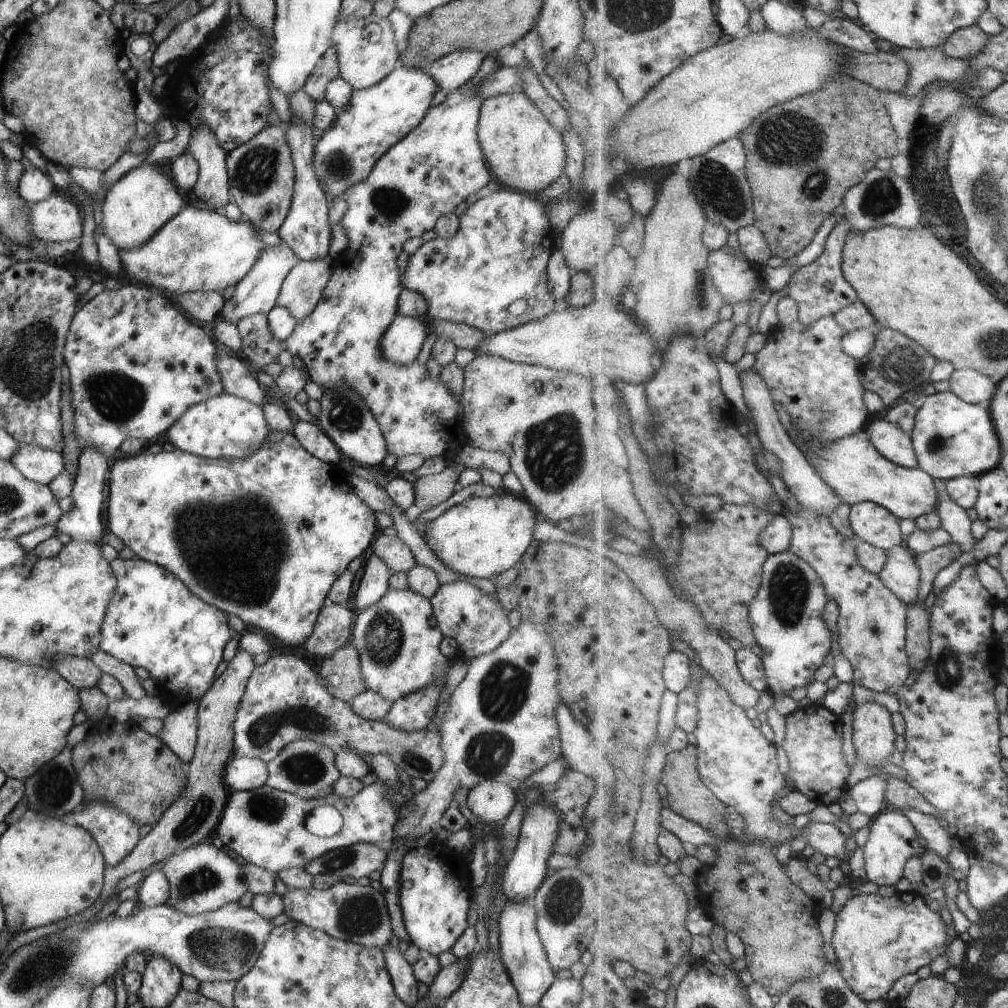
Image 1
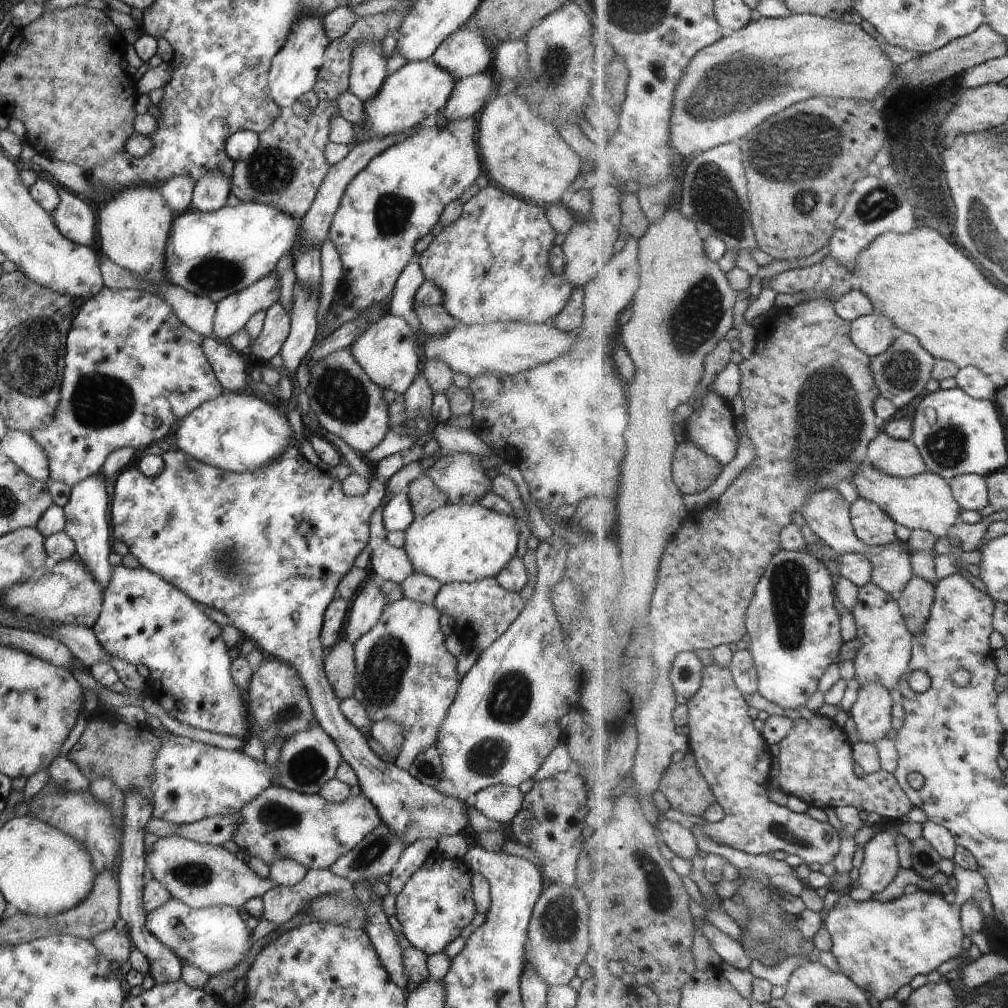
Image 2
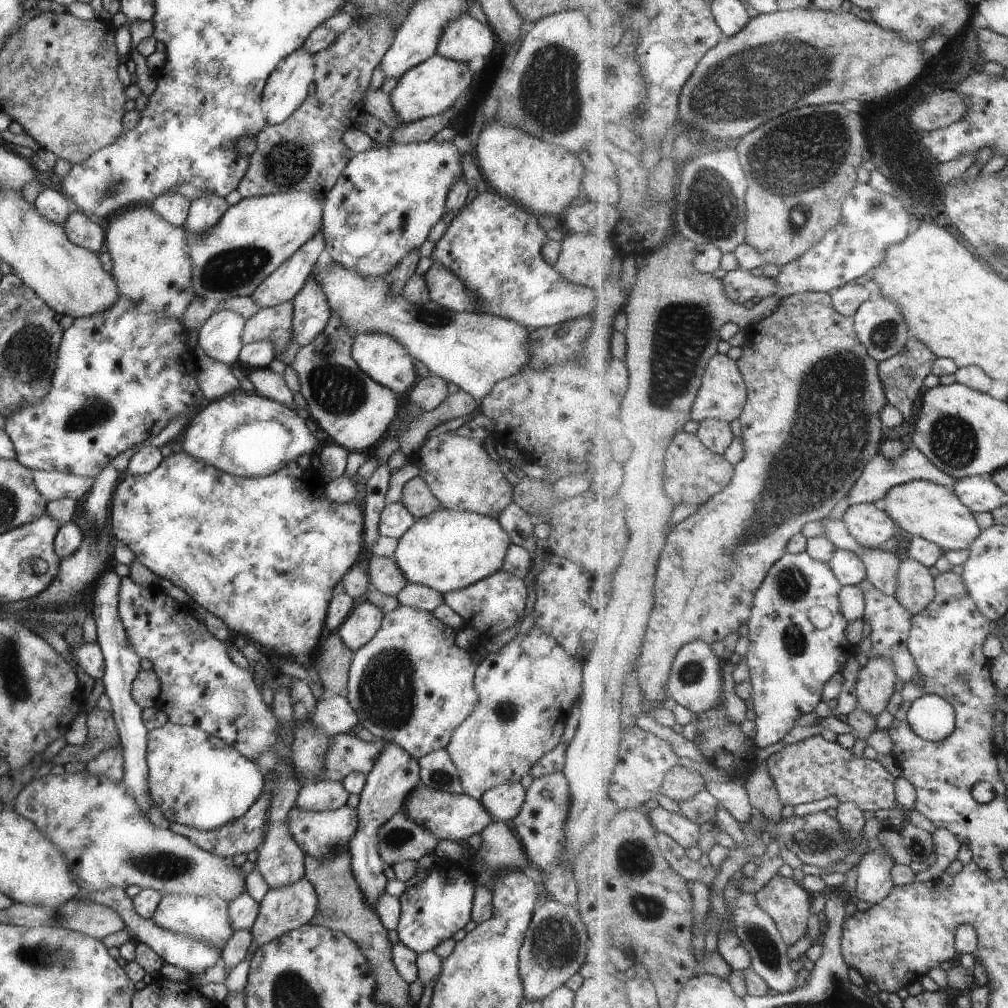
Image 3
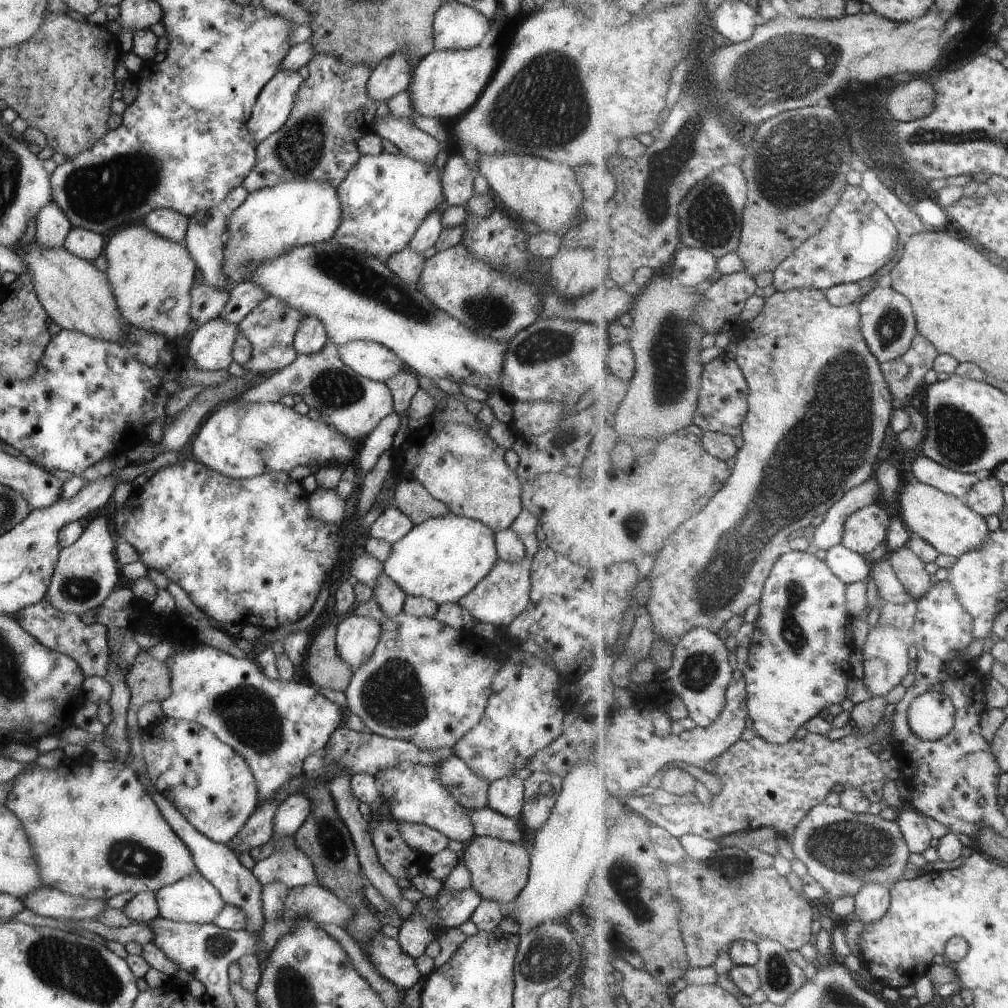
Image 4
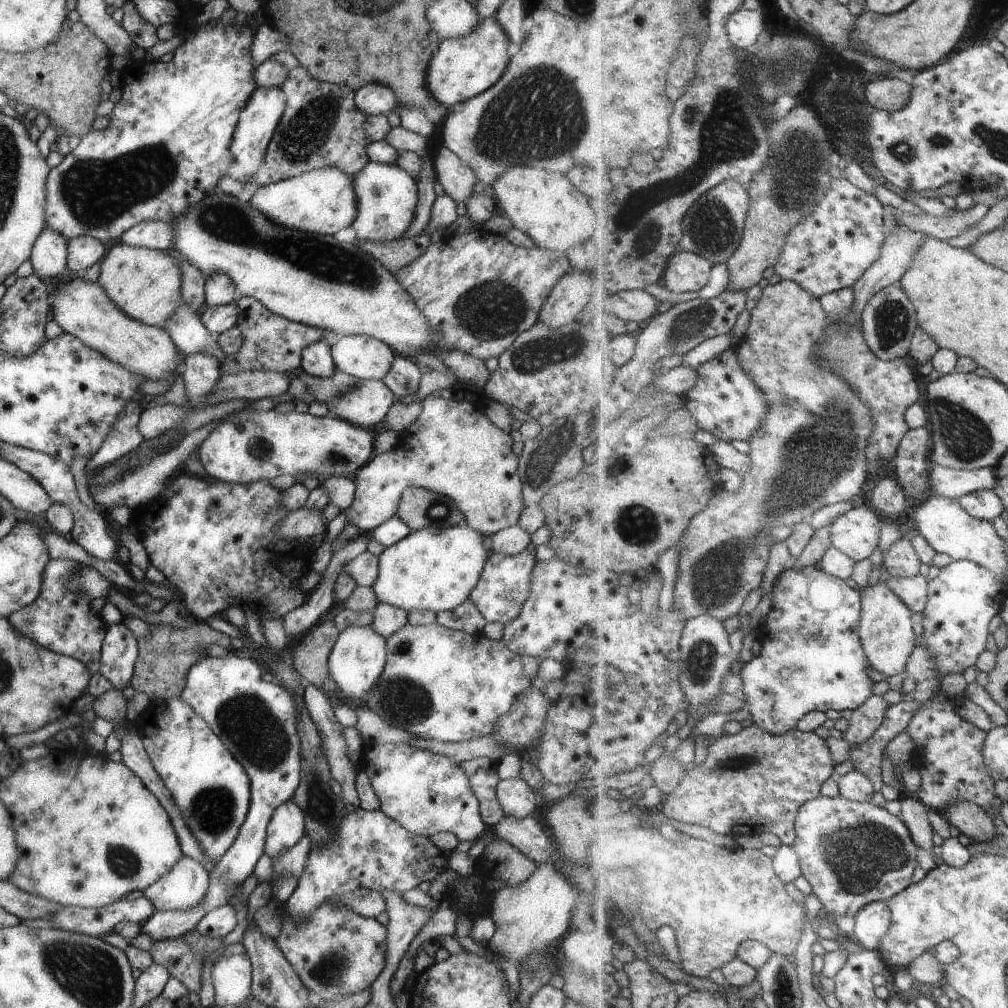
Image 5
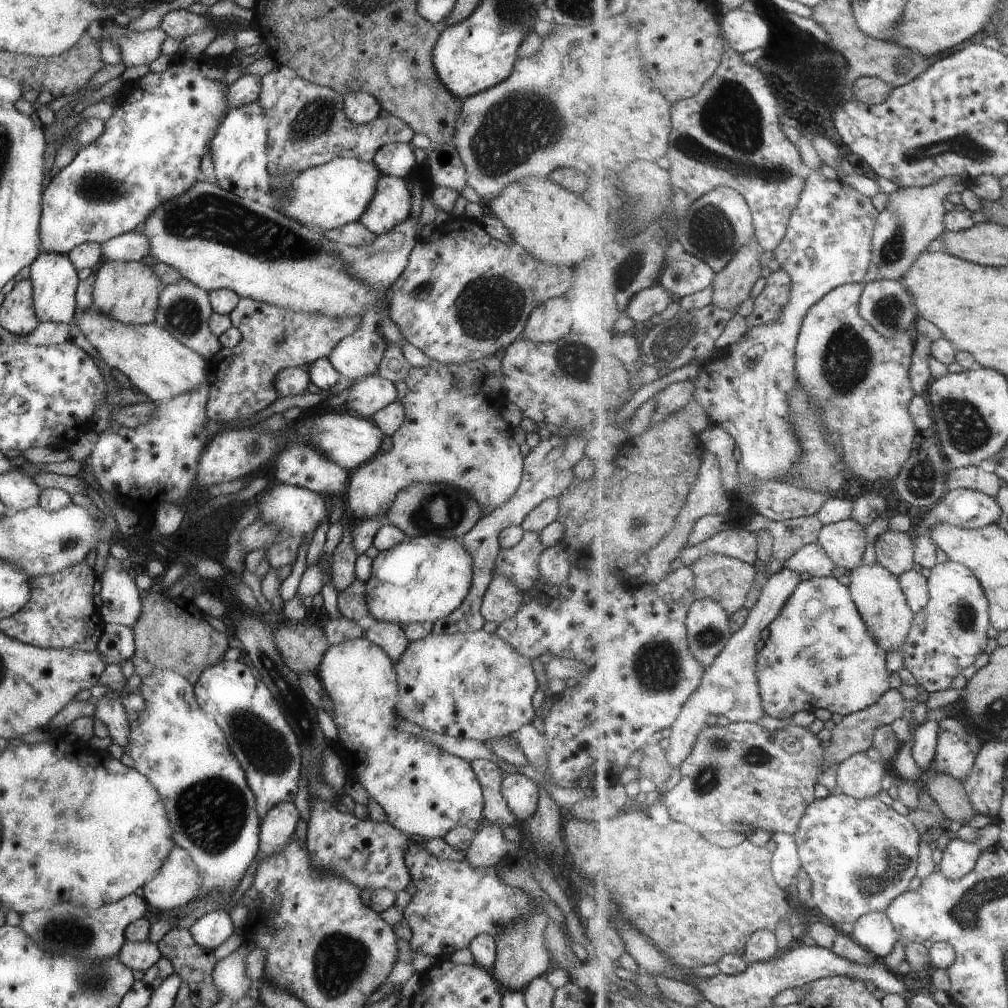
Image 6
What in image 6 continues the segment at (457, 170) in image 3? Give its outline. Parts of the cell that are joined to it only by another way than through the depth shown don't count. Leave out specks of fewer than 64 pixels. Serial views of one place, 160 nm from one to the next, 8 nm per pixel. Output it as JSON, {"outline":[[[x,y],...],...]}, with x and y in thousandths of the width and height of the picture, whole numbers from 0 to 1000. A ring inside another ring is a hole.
{"outline":[[[376,174],[366,202],[355,218],[372,234],[387,229],[407,210],[407,188],[402,177]]]}

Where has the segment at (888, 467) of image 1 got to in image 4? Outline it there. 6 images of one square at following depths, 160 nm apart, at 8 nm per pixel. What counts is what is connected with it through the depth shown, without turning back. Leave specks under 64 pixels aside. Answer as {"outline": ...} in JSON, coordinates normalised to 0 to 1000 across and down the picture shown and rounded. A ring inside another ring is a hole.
{"outline":[[[912,476],[895,482],[891,492],[891,508],[899,523],[925,540],[934,550],[950,555],[957,549],[970,545],[982,532],[982,522],[975,511],[946,490],[939,490]]]}

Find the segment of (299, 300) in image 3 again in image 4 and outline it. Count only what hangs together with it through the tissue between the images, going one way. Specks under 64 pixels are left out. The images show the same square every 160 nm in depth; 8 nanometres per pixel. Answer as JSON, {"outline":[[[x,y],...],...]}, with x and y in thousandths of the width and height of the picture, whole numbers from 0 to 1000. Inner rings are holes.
{"outline":[[[301,313],[292,327],[290,344],[296,352],[309,351],[319,346],[323,337],[323,329],[318,318],[309,313]]]}

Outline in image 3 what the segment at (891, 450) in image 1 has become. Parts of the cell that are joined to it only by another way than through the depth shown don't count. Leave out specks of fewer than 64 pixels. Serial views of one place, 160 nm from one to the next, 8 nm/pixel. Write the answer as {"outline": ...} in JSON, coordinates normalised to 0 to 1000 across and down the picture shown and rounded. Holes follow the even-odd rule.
{"outline":[[[905,440],[898,444],[894,454],[888,454],[886,458],[884,458],[884,455],[878,454],[874,449],[870,450],[864,456],[864,460],[857,466],[855,474],[852,474],[847,485],[841,491],[842,503],[860,499],[868,500],[868,498],[875,497],[880,488],[888,482],[908,476],[926,478],[941,485],[947,484],[949,478],[951,478],[951,475],[938,470],[938,467],[934,467],[911,443],[907,443]]]}

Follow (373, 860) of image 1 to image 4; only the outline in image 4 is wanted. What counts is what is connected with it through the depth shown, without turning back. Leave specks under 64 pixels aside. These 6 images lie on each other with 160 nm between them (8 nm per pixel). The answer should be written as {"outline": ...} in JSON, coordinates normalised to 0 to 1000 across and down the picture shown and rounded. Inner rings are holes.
{"outline":[[[402,814],[392,815],[398,833],[400,833],[404,839],[416,845],[427,849],[439,843],[444,838],[444,831],[439,829],[439,826],[437,826],[435,823],[414,816]]]}

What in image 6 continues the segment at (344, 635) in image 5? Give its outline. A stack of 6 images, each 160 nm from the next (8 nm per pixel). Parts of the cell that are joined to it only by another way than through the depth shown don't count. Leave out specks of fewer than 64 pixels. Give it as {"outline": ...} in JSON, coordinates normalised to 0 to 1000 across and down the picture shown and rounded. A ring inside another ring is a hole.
{"outline":[[[361,631],[344,634],[340,637],[335,637],[333,640],[326,641],[326,643],[321,647],[318,657],[315,659],[313,671],[317,675],[321,687],[324,688],[324,690],[330,698],[328,700],[327,711],[329,712],[330,718],[333,720],[335,728],[335,734],[332,740],[330,740],[330,743],[332,746],[342,744],[342,746],[346,746],[346,748],[348,748],[348,752],[350,752],[347,759],[344,760],[344,774],[354,774],[354,776],[360,780],[365,792],[374,797],[381,804],[383,814],[388,819],[391,819],[393,822],[396,822],[398,825],[407,829],[409,832],[416,831],[421,833],[438,830],[444,823],[447,823],[452,819],[460,819],[473,825],[473,823],[475,823],[478,819],[478,800],[480,794],[475,777],[473,776],[464,755],[445,748],[444,746],[438,746],[436,741],[430,740],[412,729],[397,726],[390,722],[392,713],[397,714],[391,707],[391,698],[393,695],[393,669],[390,660],[389,655],[384,651],[384,649],[382,649],[382,647],[380,647],[380,644],[372,638],[366,637],[366,635],[364,635]]]}

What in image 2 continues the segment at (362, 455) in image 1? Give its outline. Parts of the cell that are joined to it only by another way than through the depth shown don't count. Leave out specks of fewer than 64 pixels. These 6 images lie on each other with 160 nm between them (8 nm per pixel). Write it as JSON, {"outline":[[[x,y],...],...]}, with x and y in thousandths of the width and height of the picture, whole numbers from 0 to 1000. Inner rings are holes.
{"outline":[[[344,344],[315,356],[307,366],[307,378],[300,388],[305,391],[306,405],[314,413],[318,424],[336,433],[356,451],[374,442],[387,427],[377,385],[366,377]]]}

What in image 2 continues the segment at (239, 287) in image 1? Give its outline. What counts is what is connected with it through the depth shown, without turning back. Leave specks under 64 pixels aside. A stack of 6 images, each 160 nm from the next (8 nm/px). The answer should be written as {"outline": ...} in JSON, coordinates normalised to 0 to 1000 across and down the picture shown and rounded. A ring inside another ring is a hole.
{"outline":[[[272,269],[267,270],[266,273],[259,275],[256,279],[251,280],[250,283],[244,284],[232,291],[227,291],[224,295],[214,300],[214,307],[212,310],[212,316],[210,319],[210,329],[213,335],[219,339],[223,339],[224,335],[242,325],[242,321],[246,315],[258,308],[265,308],[270,302],[275,300],[277,296],[277,282],[276,274]]]}

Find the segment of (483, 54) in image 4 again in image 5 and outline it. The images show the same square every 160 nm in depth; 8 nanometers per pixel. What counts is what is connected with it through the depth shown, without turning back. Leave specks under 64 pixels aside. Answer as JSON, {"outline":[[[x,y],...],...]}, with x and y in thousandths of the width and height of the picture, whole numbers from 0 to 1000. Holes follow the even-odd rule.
{"outline":[[[490,16],[476,20],[470,29],[458,37],[438,39],[424,63],[421,83],[425,92],[438,104],[447,105],[479,91],[502,66],[505,60],[503,47],[502,34],[490,21]]]}

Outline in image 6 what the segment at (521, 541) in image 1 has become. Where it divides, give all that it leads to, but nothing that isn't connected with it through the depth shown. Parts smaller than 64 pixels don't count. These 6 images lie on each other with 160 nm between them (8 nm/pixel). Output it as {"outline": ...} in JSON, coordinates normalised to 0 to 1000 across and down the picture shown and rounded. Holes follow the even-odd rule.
{"outline":[[[423,531],[414,534],[401,534],[387,545],[375,547],[369,555],[368,573],[361,577],[362,595],[365,608],[370,614],[388,616],[398,621],[404,618],[432,617],[451,605],[463,589],[468,574],[467,551],[456,534],[439,534],[436,531]]]}

